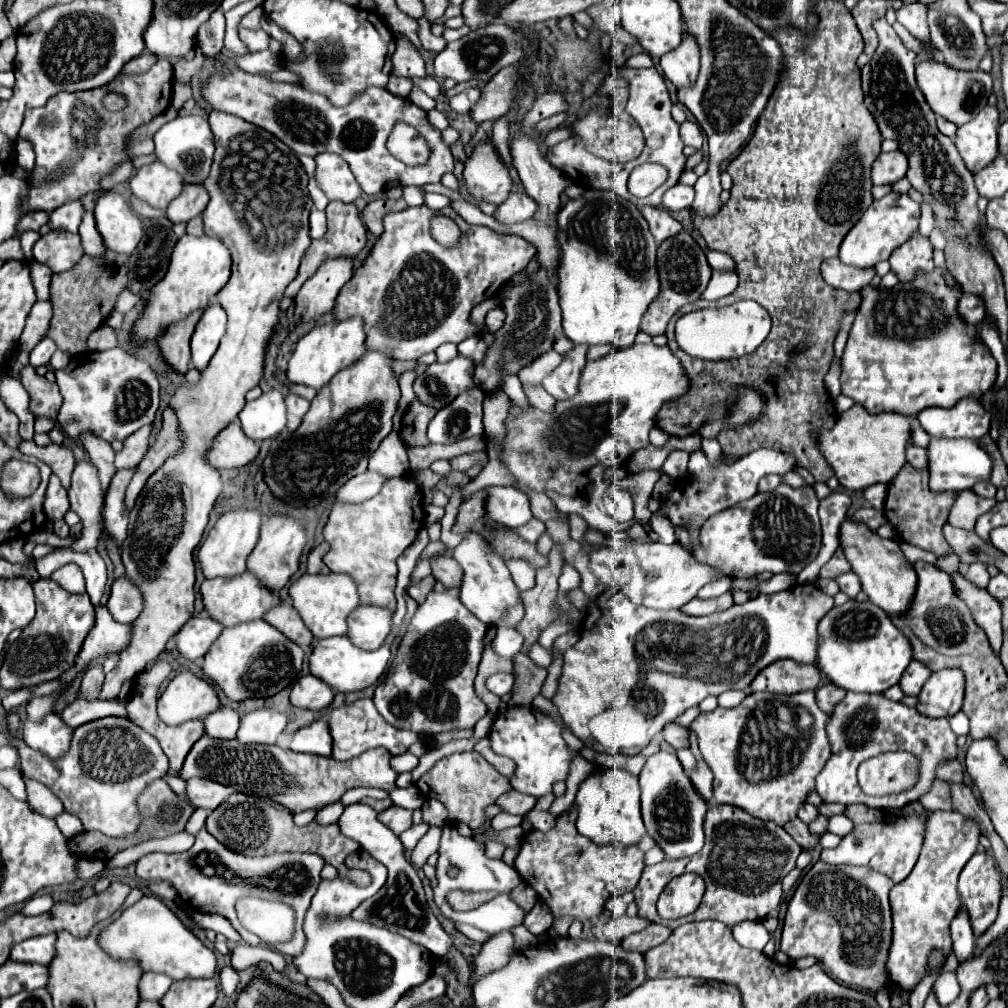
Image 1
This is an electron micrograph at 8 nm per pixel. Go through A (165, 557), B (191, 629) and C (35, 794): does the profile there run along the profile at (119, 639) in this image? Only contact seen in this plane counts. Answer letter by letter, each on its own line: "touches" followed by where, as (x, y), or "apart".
A: touches (129, 640)
B: apart
C: apart

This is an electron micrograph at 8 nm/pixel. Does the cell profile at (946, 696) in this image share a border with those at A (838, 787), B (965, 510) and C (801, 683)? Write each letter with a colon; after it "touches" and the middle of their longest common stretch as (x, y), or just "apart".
A: touches (930, 716)
B: apart
C: apart

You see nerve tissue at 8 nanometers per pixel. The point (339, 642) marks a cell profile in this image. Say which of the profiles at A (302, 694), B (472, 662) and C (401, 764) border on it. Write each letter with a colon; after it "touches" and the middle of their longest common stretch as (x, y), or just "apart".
A: touches (325, 682)
B: touches (382, 675)
C: apart

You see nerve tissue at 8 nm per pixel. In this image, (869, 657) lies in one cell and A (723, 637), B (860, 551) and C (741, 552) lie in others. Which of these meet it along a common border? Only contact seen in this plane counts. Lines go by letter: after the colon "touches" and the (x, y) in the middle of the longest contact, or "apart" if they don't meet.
A: touches (818, 635)
B: touches (878, 607)
C: apart

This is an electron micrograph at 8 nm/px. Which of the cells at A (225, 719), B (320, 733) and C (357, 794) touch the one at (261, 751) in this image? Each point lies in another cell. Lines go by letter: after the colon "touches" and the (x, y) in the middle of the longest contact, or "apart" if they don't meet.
A: touches (219, 739)
B: touches (309, 753)
C: touches (364, 786)

